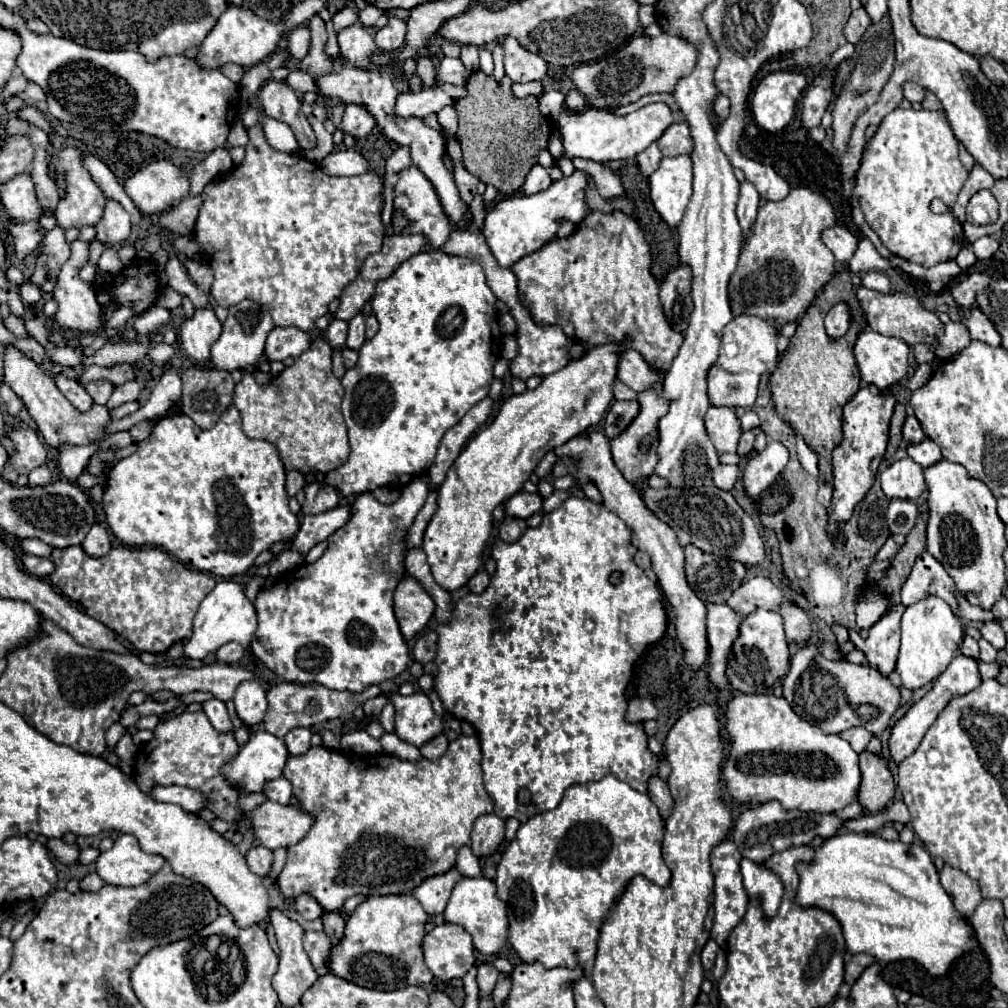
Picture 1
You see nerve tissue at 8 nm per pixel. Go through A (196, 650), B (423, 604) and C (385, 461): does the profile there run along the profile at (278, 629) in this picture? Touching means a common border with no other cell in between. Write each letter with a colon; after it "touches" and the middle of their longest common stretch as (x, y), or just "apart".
A: touches (254, 632)
B: touches (393, 609)
C: touches (413, 479)

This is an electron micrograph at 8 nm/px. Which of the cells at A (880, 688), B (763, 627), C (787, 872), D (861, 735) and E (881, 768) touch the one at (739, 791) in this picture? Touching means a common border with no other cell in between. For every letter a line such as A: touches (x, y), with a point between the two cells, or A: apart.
A: touches (807, 720)
B: touches (751, 693)
C: apart
D: touches (849, 744)
E: touches (860, 776)

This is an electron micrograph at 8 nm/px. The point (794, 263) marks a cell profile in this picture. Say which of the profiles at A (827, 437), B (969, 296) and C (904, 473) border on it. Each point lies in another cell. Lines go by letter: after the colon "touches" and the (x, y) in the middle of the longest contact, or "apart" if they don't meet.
A: touches (807, 308)
B: apart
C: apart

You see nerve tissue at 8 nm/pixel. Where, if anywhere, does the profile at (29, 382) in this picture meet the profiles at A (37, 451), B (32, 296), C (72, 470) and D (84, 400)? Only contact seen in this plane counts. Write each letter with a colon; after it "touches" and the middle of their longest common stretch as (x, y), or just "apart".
A: touches (43, 439)
B: apart
C: touches (71, 443)
D: touches (67, 398)

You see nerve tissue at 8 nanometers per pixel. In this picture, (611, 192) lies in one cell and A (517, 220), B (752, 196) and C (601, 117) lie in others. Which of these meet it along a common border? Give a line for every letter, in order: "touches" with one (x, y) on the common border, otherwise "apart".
A: touches (589, 174)
B: apart
C: touches (589, 161)

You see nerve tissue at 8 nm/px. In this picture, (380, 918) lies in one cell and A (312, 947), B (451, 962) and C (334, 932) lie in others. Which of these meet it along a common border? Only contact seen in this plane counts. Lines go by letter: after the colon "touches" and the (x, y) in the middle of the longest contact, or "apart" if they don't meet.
A: touches (329, 960)
B: touches (424, 958)
C: touches (343, 934)

